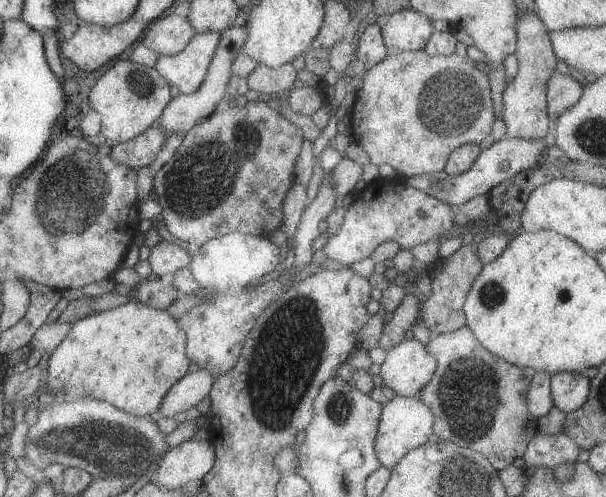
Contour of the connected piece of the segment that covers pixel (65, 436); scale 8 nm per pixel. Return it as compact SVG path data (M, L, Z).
M44 396L40 404L38 421L29 429L25 446L25 457L38 469L48 471L51 465L58 463L66 468L84 469L94 475L95 480L122 475L132 476L134 480L138 480L141 475L148 473L148 469L160 466L164 462L164 457L171 451L168 434L160 429L156 417L136 417L108 401L95 398L59 401Z

